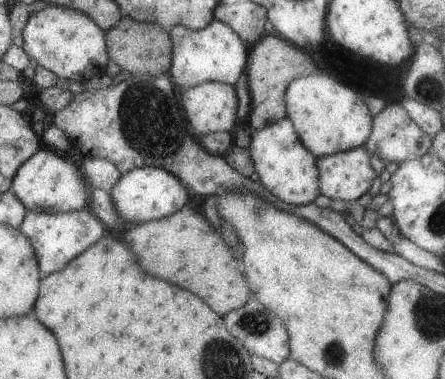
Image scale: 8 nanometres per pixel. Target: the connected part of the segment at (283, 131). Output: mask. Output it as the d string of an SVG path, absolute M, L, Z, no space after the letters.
M289 117L254 132L248 150L255 163L255 172L260 175L260 182L270 195L293 206L315 203L321 194L317 158L302 145Z

